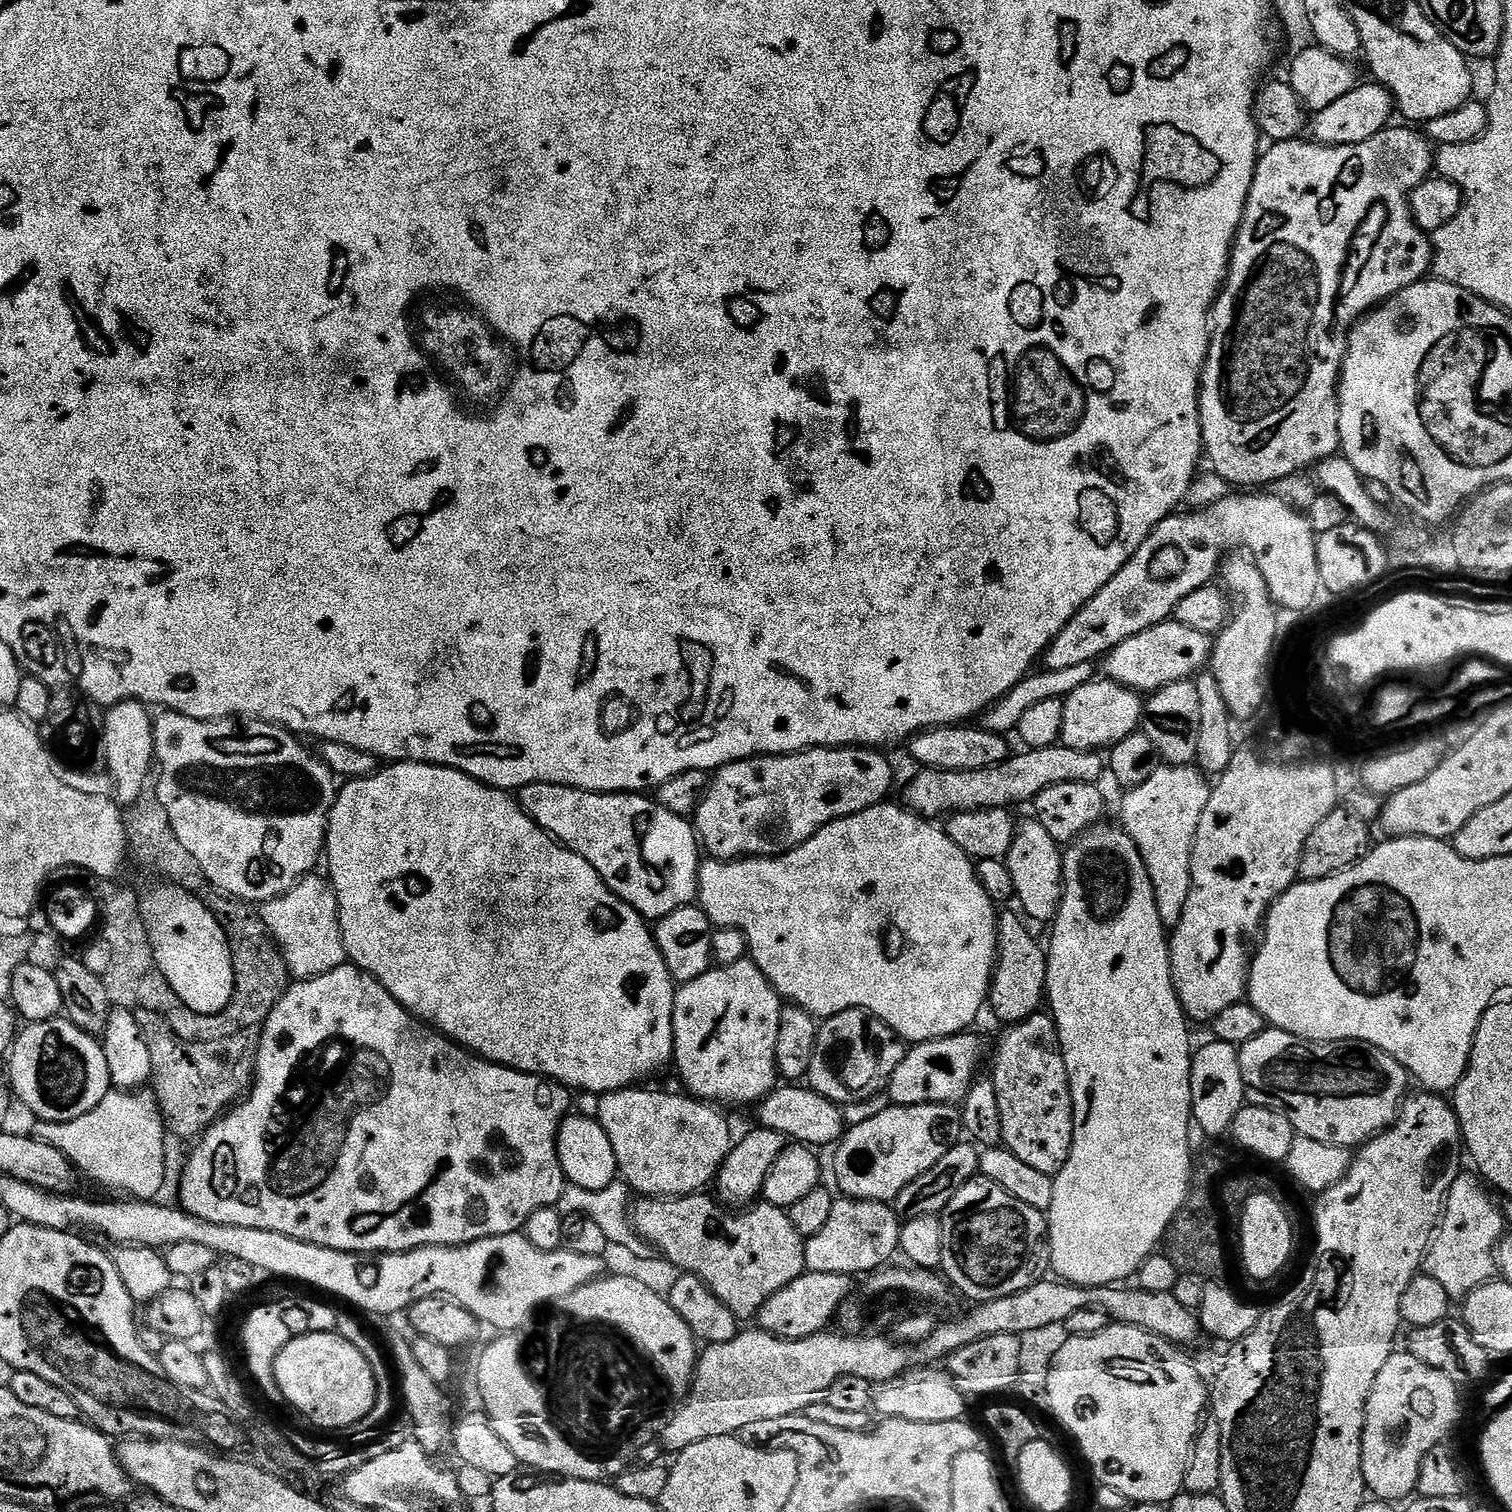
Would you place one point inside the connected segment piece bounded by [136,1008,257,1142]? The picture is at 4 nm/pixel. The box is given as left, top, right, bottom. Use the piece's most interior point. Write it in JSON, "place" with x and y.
{"place":[195,1079]}

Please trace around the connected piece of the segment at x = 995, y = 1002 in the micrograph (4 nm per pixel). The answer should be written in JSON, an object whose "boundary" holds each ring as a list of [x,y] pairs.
{"boundary":[[[1001,911],[996,921],[996,966],[992,969],[992,982],[988,986],[987,1003],[990,1012],[1003,1022],[1024,1020],[1041,1007],[1048,986],[1048,958],[1045,949],[1032,937],[1019,915]]]}

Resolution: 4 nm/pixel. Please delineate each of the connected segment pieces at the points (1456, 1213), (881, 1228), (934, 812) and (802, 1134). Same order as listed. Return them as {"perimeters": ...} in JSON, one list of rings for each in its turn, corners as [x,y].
{"perimeters":[[[[1471,1175],[1460,1176],[1457,1180],[1455,1177],[1451,1181],[1422,1261],[1423,1271],[1442,1282],[1452,1298],[1463,1298],[1479,1284],[1493,1279],[1497,1271],[1496,1243],[1506,1230],[1501,1205],[1496,1205],[1488,1197],[1489,1189],[1482,1183],[1481,1177]]],[[[836,1198],[826,1224],[804,1241],[804,1267],[810,1272],[853,1274],[879,1269],[900,1247],[901,1217],[891,1203],[883,1200]]],[[[1057,742],[1051,744],[1048,748],[1024,750],[1021,756],[1016,756],[1016,754],[1009,755],[1008,759],[1001,764],[994,764],[990,768],[975,768],[972,772],[953,772],[943,768],[925,767],[909,782],[904,796],[908,799],[906,804],[911,811],[925,818],[940,818],[936,816],[942,815],[941,817],[943,817],[945,814],[964,812],[970,808],[1010,806],[1014,800],[1031,801],[1041,789],[1048,788],[1051,784],[1074,782],[1075,780],[1081,780],[1083,784],[1096,784],[1103,772],[1105,775],[1106,760],[1099,751],[1085,750],[1083,748],[1065,748],[1063,744]]],[[[788,1082],[777,1086],[755,1105],[756,1116],[765,1128],[773,1128],[781,1132],[789,1141],[799,1142],[809,1146],[816,1144],[835,1145],[846,1131],[844,1116],[840,1113],[840,1104],[830,1100],[820,1092],[815,1092],[811,1086],[796,1088],[795,1083]]]]}

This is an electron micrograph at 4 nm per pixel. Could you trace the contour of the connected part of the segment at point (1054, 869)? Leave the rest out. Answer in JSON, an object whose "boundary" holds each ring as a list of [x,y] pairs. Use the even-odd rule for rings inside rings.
{"boundary":[[[1029,818],[1025,824],[1021,823],[1012,834],[1012,845],[1008,848],[1006,863],[1010,870],[1015,899],[1020,899],[1020,904],[1024,907],[1023,915],[1029,921],[1055,920],[1056,911],[1060,908],[1060,895],[1064,889],[1064,858],[1061,845],[1048,833],[1046,826],[1042,826],[1035,818]]]}

